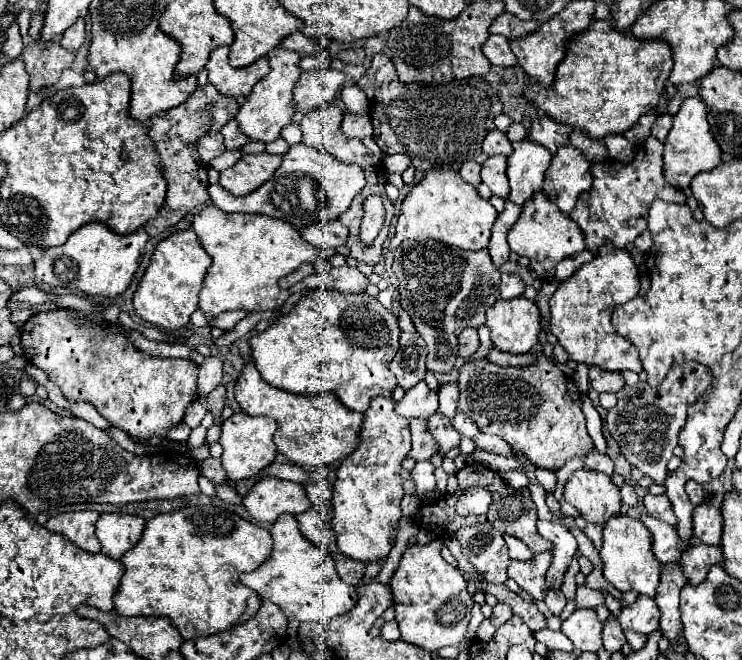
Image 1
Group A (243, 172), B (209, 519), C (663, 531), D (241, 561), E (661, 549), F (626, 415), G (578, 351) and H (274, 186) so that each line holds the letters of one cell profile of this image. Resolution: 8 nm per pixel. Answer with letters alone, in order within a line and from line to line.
A
B D
C E
F
G
H

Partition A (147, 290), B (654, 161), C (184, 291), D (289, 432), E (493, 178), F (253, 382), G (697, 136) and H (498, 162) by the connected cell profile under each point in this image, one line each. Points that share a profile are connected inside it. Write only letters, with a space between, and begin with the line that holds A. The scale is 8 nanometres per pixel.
A C
B
D F
E H
G

